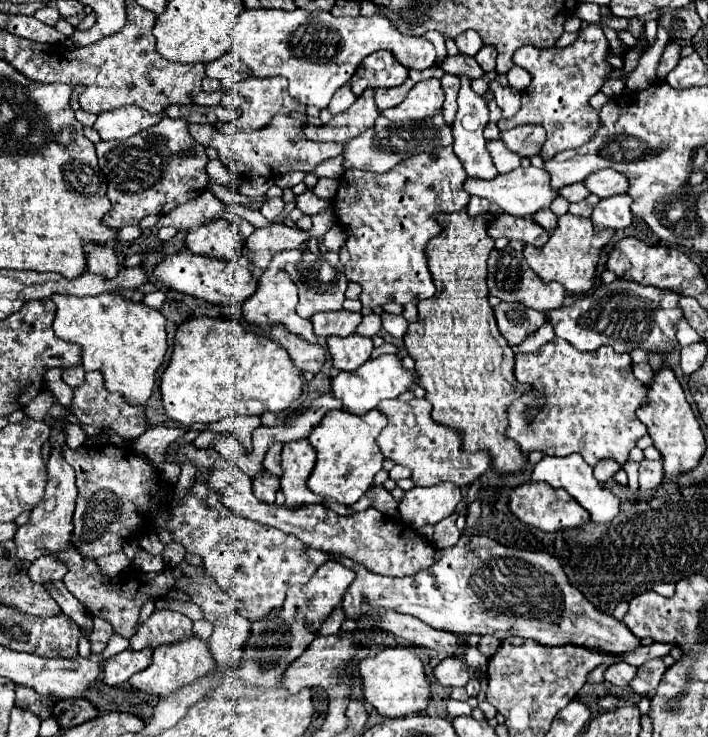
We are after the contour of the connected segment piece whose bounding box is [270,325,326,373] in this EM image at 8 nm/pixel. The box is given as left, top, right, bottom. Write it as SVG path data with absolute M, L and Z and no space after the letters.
M272 325L270 337L274 341L278 341L280 345L284 345L284 349L288 351L288 355L292 357L294 365L300 371L318 373L322 369L322 365L326 361L326 351L322 345L308 343L308 341L302 341L300 337L294 337L294 333L290 333L286 329L286 325Z

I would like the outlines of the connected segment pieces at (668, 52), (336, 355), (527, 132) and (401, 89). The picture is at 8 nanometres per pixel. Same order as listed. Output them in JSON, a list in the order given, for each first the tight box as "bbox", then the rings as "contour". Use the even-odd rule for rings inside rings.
[{"bbox":[658,43,682,79],"contour":[[[668,43],[666,49],[664,49],[664,55],[660,57],[660,63],[658,63],[658,79],[664,79],[674,67],[676,63],[680,61],[680,51],[682,47],[678,43]]]},{"bbox":[328,335,372,371],"contour":[[[348,335],[348,337],[330,337],[328,349],[332,355],[332,363],[338,371],[356,371],[362,363],[370,359],[372,353],[372,339],[362,335]]]},{"bbox":[500,125,546,157],"contour":[[[526,125],[526,127],[514,127],[510,131],[502,131],[500,139],[510,151],[518,153],[520,157],[532,157],[540,151],[542,141],[546,139],[546,133],[542,127]]]},{"bbox":[376,79,414,111],"contour":[[[408,79],[398,87],[384,87],[384,89],[376,89],[376,107],[380,111],[388,109],[388,107],[396,107],[400,101],[404,101],[404,97],[408,95],[408,91],[412,89],[414,81]]]}]

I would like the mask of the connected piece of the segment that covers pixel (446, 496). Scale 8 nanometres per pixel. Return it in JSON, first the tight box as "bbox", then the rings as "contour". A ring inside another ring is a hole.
{"bbox":[398,481,460,529],"contour":[[[448,481],[432,487],[412,487],[400,499],[398,513],[410,527],[420,529],[422,525],[436,525],[448,515],[452,515],[460,501],[460,487]]]}

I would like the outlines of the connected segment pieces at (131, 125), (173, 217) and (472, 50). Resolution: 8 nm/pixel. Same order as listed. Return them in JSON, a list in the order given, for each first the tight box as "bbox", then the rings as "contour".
[{"bbox":[94,107,162,139],"contour":[[[120,107],[112,111],[104,111],[98,115],[94,129],[100,133],[102,139],[128,139],[150,125],[156,125],[162,115],[150,115],[140,107]]]},{"bbox":[144,191,226,235],"contour":[[[204,191],[202,195],[198,195],[196,199],[190,199],[182,205],[178,205],[174,211],[160,215],[158,225],[154,225],[150,229],[144,229],[146,235],[157,235],[161,227],[172,226],[180,231],[186,231],[190,227],[196,227],[208,219],[218,219],[226,213],[226,203],[216,199],[210,191]]]},{"bbox":[456,31,482,55],"contour":[[[466,31],[466,33],[460,33],[456,39],[456,45],[458,45],[458,51],[464,53],[464,55],[476,55],[482,47],[482,39],[478,37],[478,33],[474,31]]]}]

